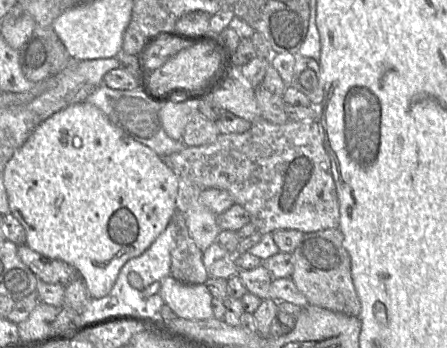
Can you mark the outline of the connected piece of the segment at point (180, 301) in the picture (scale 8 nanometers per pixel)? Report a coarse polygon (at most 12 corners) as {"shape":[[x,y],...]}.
{"shape":[[169,275],[160,295],[178,318],[213,318],[205,284]]}

